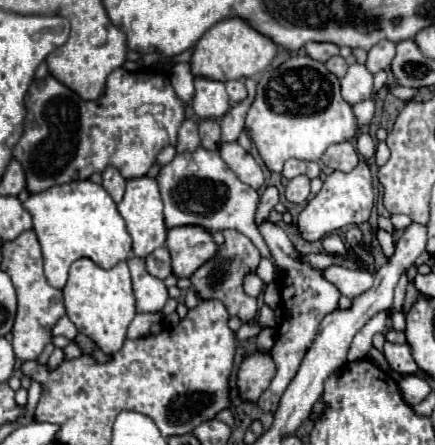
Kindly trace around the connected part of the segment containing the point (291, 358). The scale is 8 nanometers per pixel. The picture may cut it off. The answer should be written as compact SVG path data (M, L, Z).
M262 222L258 226L258 230L262 232L268 248L270 248L270 254L274 258L274 264L278 270L282 270L282 276L280 276L280 290L282 290L282 302L284 302L284 308L290 310L290 318L284 320L280 326L278 326L278 338L276 338L276 344L272 348L272 358L276 362L276 376L274 380L270 382L268 390L258 398L258 406L264 410L264 412L274 412L278 408L278 400L282 396L282 392L286 390L288 382L294 378L294 374L298 372L298 366L308 350L308 346L312 344L314 336L316 336L316 328L320 324L320 320L338 308L338 298L340 298L340 292L336 290L334 284L326 282L322 276L320 276L320 270L314 270L310 268L308 264L300 262L300 256L298 252L294 250L288 234L284 232L284 228L272 224L272 222Z

